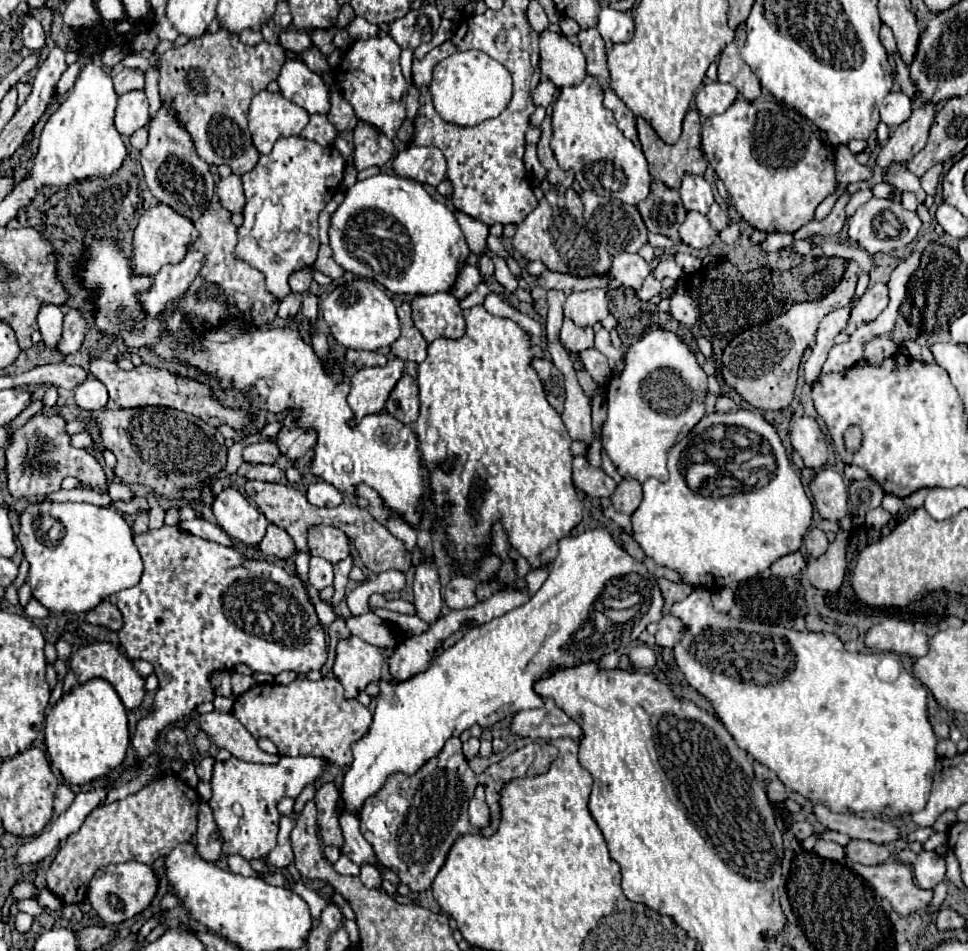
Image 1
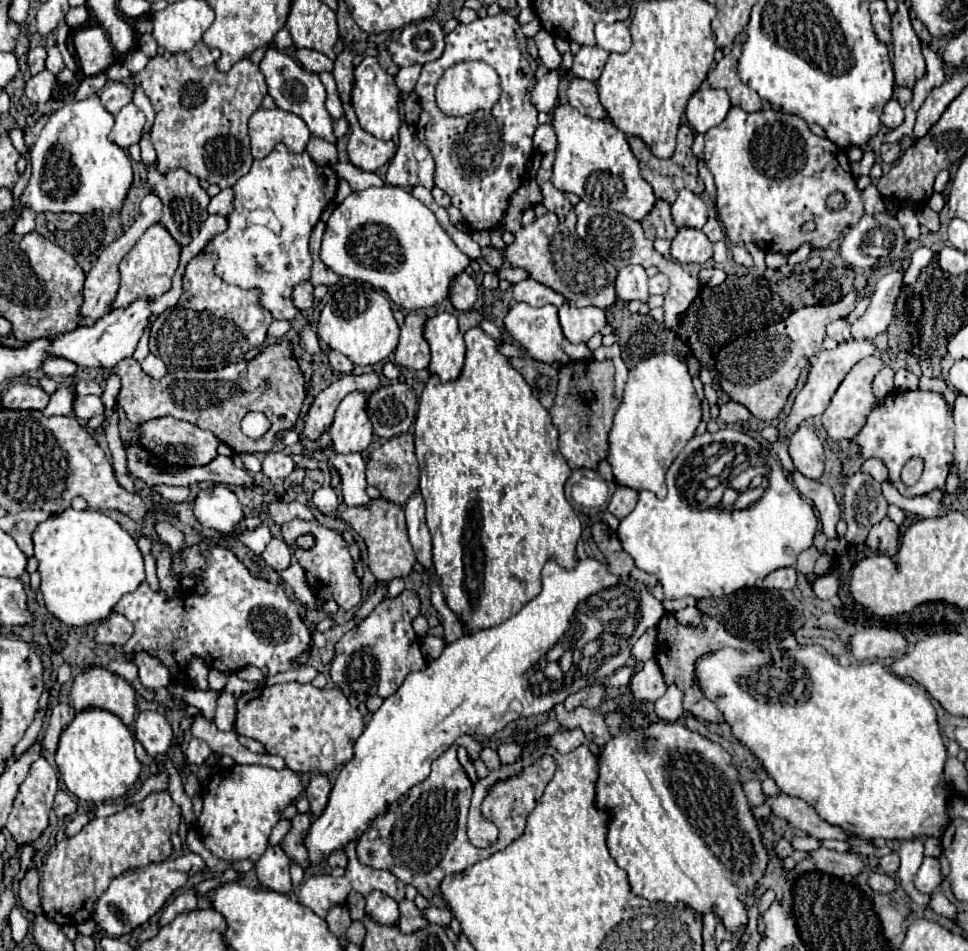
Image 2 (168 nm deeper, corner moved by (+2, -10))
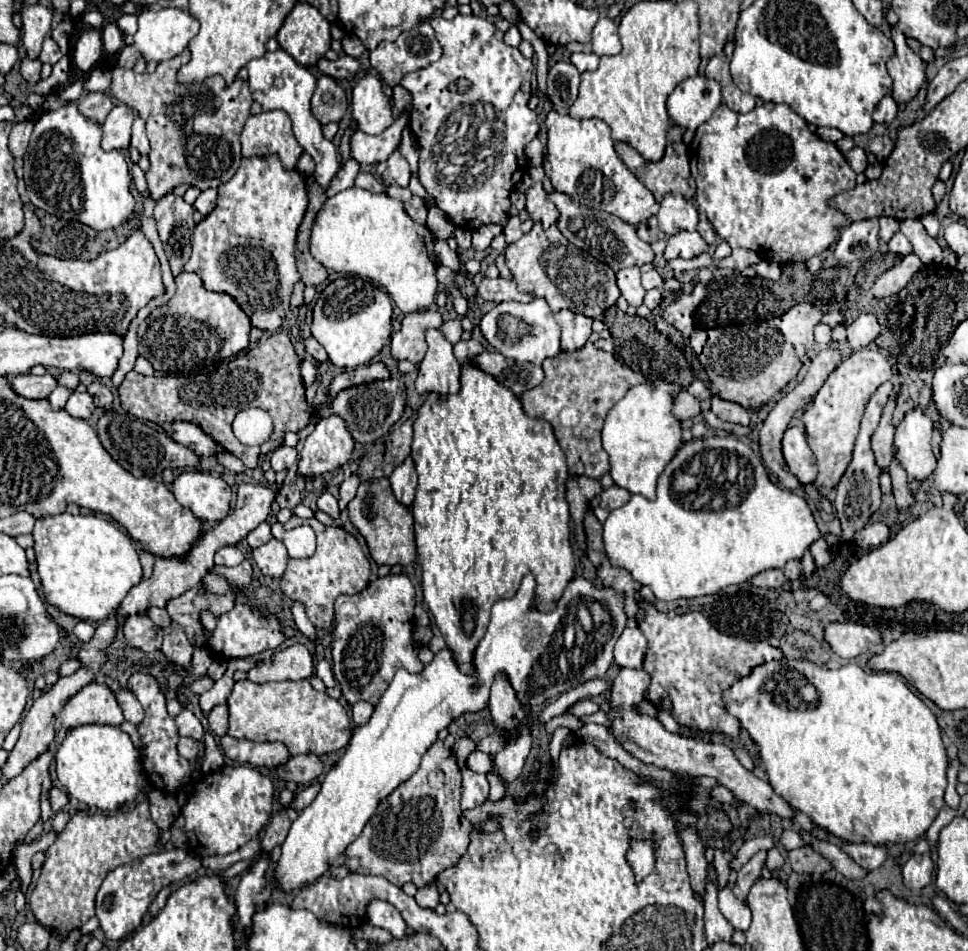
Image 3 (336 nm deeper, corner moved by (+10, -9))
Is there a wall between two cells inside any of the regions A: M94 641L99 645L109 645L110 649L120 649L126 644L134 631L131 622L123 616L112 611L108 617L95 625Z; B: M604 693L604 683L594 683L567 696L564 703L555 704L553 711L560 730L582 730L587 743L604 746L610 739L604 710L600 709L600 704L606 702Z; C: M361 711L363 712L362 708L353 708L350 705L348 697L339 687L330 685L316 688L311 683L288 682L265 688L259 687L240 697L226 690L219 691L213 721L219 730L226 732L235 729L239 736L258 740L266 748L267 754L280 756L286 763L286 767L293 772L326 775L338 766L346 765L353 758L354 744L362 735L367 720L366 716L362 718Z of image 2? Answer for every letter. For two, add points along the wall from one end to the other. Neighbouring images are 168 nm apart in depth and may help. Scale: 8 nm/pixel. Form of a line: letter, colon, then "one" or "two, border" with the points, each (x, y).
A: one
B: two, border (563, 703), (571, 710), (578, 705), (599, 709)
C: two, border (237, 697), (236, 713), (234, 728)

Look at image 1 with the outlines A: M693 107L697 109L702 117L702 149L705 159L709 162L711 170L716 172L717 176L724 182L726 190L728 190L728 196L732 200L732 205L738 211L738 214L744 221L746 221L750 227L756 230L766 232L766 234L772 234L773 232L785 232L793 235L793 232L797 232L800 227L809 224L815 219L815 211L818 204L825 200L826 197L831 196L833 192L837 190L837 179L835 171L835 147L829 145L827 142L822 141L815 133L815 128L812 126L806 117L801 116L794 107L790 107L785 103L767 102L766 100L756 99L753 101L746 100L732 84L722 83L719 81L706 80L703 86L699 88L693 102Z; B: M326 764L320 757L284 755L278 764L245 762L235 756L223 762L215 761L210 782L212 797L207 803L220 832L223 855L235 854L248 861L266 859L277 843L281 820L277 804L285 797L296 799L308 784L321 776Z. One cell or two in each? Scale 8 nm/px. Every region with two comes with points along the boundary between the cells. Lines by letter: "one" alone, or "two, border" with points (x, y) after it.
A: two, border (739, 95), (722, 113), (709, 115), (702, 119)
B: one

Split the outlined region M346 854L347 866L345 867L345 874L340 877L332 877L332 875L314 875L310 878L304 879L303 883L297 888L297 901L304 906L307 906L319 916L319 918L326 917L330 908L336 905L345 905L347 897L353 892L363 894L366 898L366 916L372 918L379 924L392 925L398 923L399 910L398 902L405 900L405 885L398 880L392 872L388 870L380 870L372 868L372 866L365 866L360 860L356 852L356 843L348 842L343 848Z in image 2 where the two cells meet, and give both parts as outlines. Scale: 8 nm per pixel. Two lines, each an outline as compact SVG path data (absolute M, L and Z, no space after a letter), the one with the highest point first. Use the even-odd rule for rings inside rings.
M355 841L348 842L348 844L344 846L343 852L346 854L347 859L345 874L340 877L332 877L332 875L314 875L310 878L305 878L301 886L297 888L297 901L300 901L302 905L310 908L316 916L324 919L332 906L345 905L347 897L353 892L363 894L363 896L366 897L372 890L378 890L390 896L393 900L396 900L397 903L405 900L406 886L404 883L398 880L398 878L388 870L380 870L362 864L362 862L358 860Z
M372 890L365 898L367 917L379 924L392 925L398 923L399 910L396 900L378 890Z

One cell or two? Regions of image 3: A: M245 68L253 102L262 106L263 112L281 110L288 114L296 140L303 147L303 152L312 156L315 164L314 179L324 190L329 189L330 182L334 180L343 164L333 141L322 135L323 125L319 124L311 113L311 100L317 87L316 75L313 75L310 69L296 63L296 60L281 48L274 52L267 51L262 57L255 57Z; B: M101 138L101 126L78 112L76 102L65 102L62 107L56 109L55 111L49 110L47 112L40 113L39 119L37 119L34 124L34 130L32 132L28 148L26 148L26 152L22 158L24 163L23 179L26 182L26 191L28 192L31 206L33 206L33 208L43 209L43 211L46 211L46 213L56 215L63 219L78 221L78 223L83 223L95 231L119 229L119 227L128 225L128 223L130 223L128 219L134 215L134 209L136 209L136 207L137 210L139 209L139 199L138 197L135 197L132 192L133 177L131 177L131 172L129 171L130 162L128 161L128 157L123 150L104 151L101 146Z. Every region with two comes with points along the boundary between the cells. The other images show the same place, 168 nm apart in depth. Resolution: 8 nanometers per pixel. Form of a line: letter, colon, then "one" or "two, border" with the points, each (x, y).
A: one
B: one

